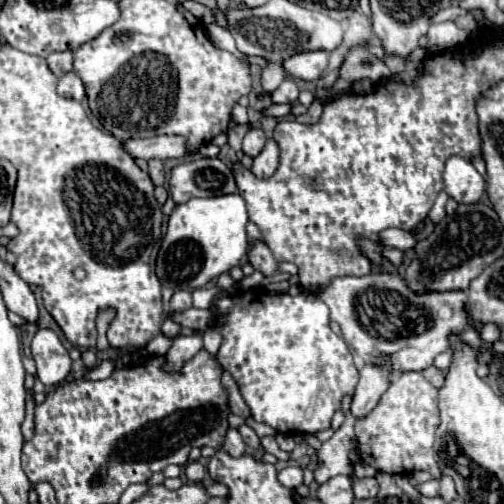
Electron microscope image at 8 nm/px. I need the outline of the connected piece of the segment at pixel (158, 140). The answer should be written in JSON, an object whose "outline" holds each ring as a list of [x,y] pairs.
{"outline":[[[153,136],[143,140],[125,140],[123,150],[133,158],[183,158],[185,156],[185,140],[181,136]]]}

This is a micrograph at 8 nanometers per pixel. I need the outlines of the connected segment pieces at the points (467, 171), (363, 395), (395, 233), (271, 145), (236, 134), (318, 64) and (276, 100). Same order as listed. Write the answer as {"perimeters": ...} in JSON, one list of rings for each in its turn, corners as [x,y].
{"perimeters":[[[[451,156],[443,172],[445,192],[457,204],[475,204],[485,192],[485,178],[475,170],[475,166],[459,156]]],[[[363,366],[359,372],[359,384],[355,388],[351,400],[353,418],[365,418],[379,402],[383,392],[387,390],[391,374],[387,368],[379,366]]],[[[389,228],[381,234],[381,244],[383,246],[393,246],[393,248],[399,248],[399,250],[411,250],[417,240],[413,238],[413,234],[405,232],[405,230],[399,230],[399,228]]],[[[267,140],[267,146],[265,150],[253,158],[253,166],[251,166],[251,172],[257,176],[257,178],[269,178],[275,174],[279,166],[279,148],[273,140]]],[[[237,124],[234,128],[227,131],[228,144],[235,151],[239,151],[242,148],[242,141],[247,132],[250,129],[249,124],[240,125]]],[[[303,52],[299,56],[287,58],[283,68],[295,80],[317,82],[327,68],[327,60],[329,60],[327,52]]],[[[283,80],[281,86],[271,92],[271,102],[273,104],[289,104],[289,102],[295,102],[299,96],[299,88],[293,80]]]]}

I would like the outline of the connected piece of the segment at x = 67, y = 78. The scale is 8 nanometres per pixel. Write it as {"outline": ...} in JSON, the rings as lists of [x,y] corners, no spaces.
{"outline":[[[67,72],[57,84],[57,94],[81,102],[85,98],[85,88],[83,88],[83,82],[79,80],[79,76],[75,72]]]}

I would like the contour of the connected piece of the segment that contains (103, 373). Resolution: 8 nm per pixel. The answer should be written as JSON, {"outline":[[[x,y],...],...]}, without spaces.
{"outline":[[[103,362],[103,364],[95,366],[95,368],[91,368],[83,378],[85,380],[103,380],[103,378],[111,376],[111,372],[113,372],[113,362]]]}

